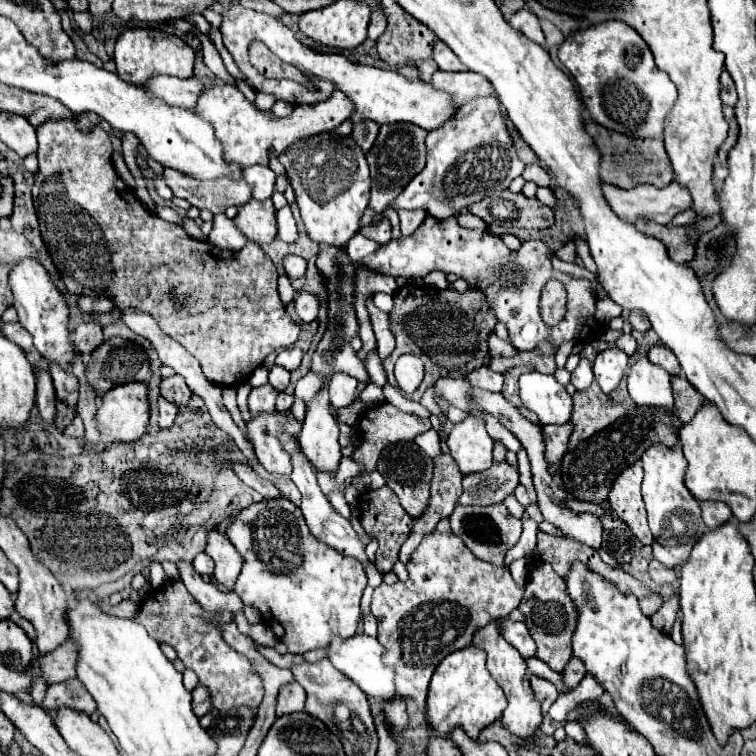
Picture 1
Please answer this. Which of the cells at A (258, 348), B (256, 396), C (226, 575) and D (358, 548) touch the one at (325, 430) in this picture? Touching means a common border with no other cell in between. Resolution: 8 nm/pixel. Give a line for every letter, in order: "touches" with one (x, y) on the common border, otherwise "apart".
A: apart
B: apart
C: apart
D: touches (305, 456)

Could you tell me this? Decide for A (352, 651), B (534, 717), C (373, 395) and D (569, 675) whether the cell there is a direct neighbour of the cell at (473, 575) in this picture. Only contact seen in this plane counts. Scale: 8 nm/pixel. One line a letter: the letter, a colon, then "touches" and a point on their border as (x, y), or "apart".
A: touches (386, 665)
B: touches (483, 626)
C: apart
D: apart

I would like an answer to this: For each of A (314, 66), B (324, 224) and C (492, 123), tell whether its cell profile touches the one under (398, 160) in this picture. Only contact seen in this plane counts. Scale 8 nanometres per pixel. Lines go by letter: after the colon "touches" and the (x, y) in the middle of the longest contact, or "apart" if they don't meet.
A: touches (406, 122)
B: touches (370, 178)
C: touches (415, 174)

